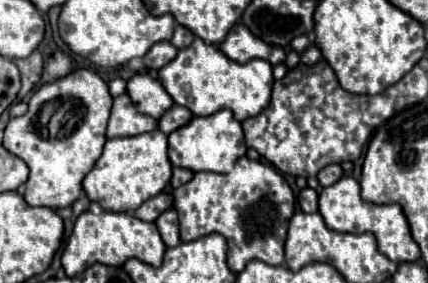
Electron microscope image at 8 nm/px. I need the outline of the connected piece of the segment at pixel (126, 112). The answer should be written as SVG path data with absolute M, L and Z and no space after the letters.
M123 94L123 96L117 96L113 100L113 110L111 110L109 126L107 126L107 138L137 136L137 134L145 134L145 132L157 130L157 126L159 126L157 118L141 114L133 106L131 98L127 94Z

